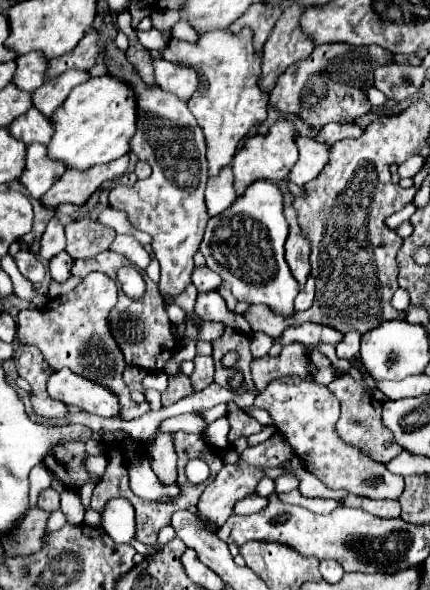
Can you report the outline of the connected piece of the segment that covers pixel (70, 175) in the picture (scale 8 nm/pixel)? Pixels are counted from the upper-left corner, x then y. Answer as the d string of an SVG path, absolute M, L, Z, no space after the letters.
M128 155L108 165L92 167L92 171L66 171L58 179L58 183L54 183L52 189L44 195L44 199L40 199L40 203L48 209L56 209L60 203L82 205L102 183L124 175L126 167L128 167Z

